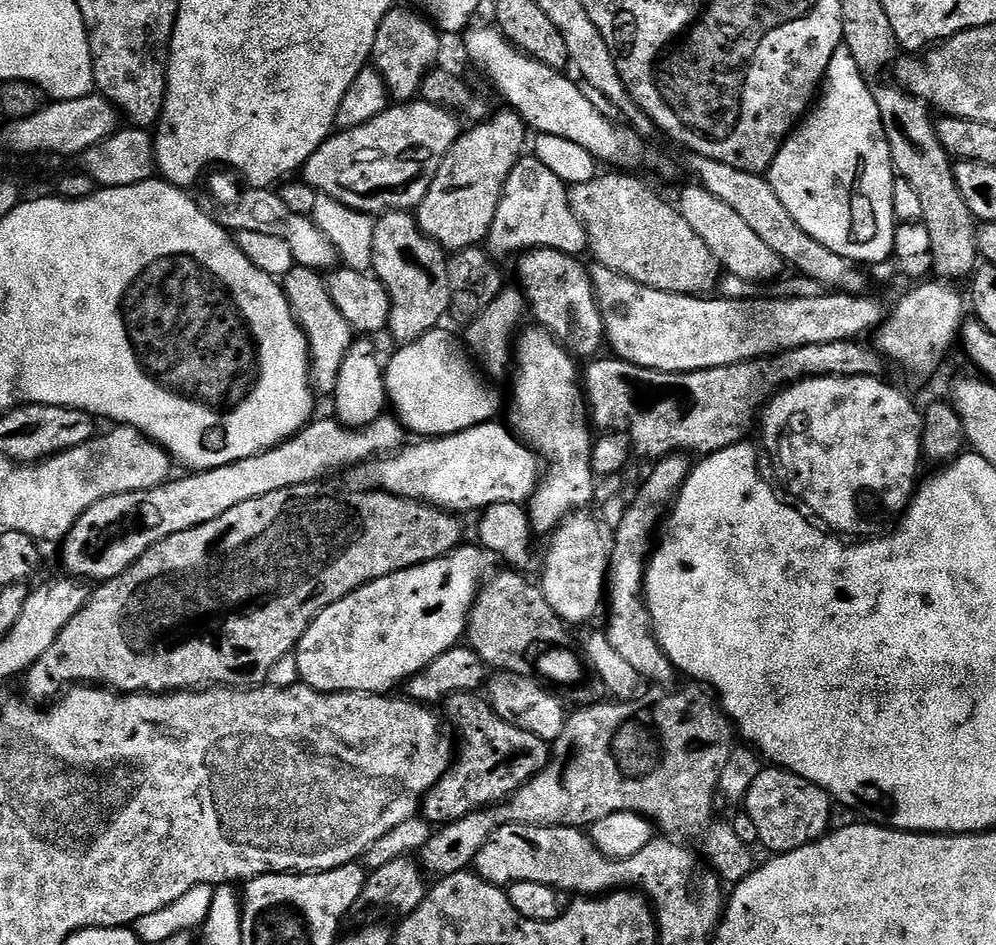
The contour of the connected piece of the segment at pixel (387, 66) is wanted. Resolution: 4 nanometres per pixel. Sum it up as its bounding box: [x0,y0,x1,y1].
[371,6,442,102]

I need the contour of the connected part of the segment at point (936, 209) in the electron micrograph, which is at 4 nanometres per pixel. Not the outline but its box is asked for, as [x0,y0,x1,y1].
[871,82,978,282]

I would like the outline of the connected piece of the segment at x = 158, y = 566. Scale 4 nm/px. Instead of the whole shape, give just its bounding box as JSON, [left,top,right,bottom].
[22,483,464,706]

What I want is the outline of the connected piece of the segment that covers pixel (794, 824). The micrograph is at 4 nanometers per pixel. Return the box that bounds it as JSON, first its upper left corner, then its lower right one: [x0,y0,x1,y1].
[742,767,834,854]

